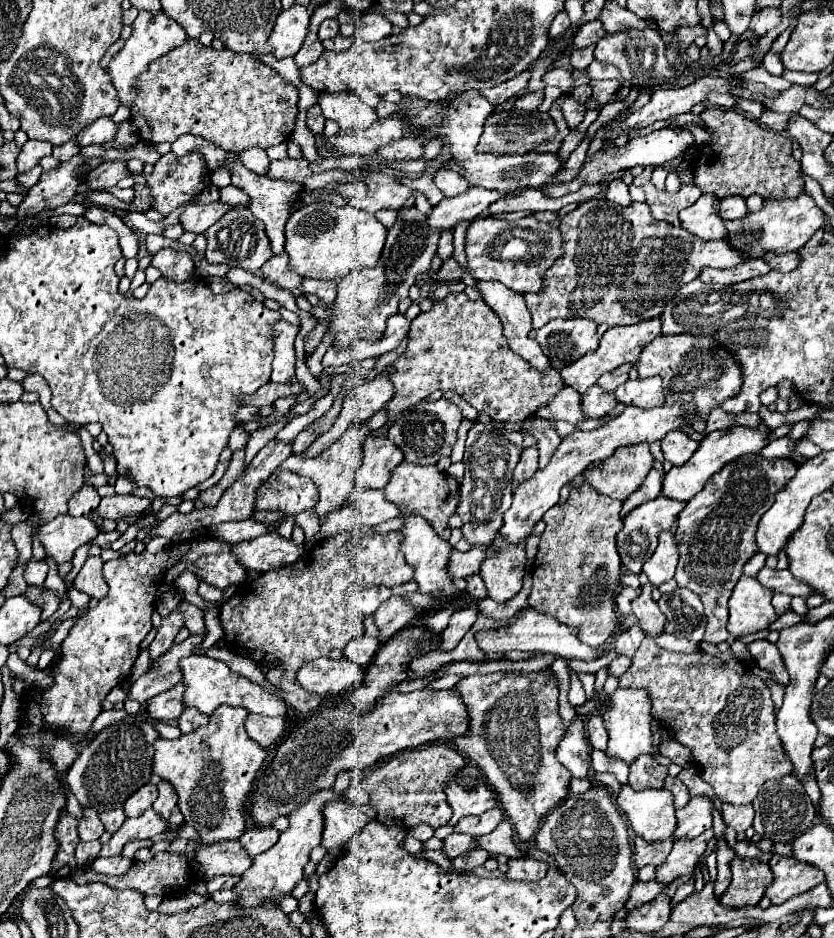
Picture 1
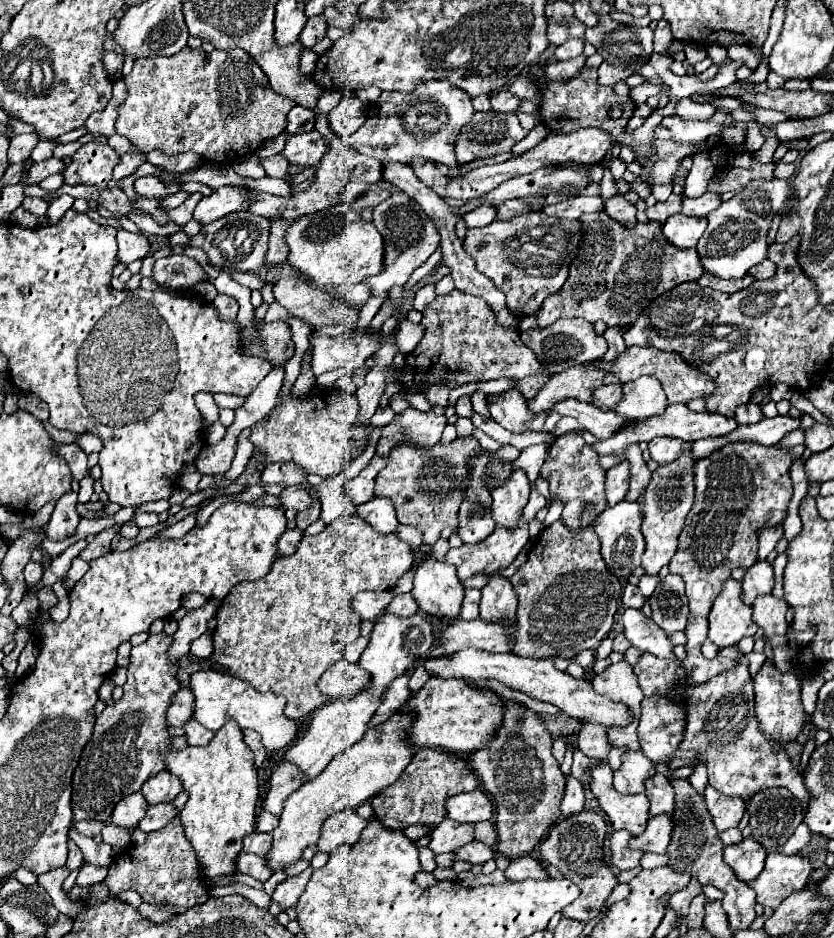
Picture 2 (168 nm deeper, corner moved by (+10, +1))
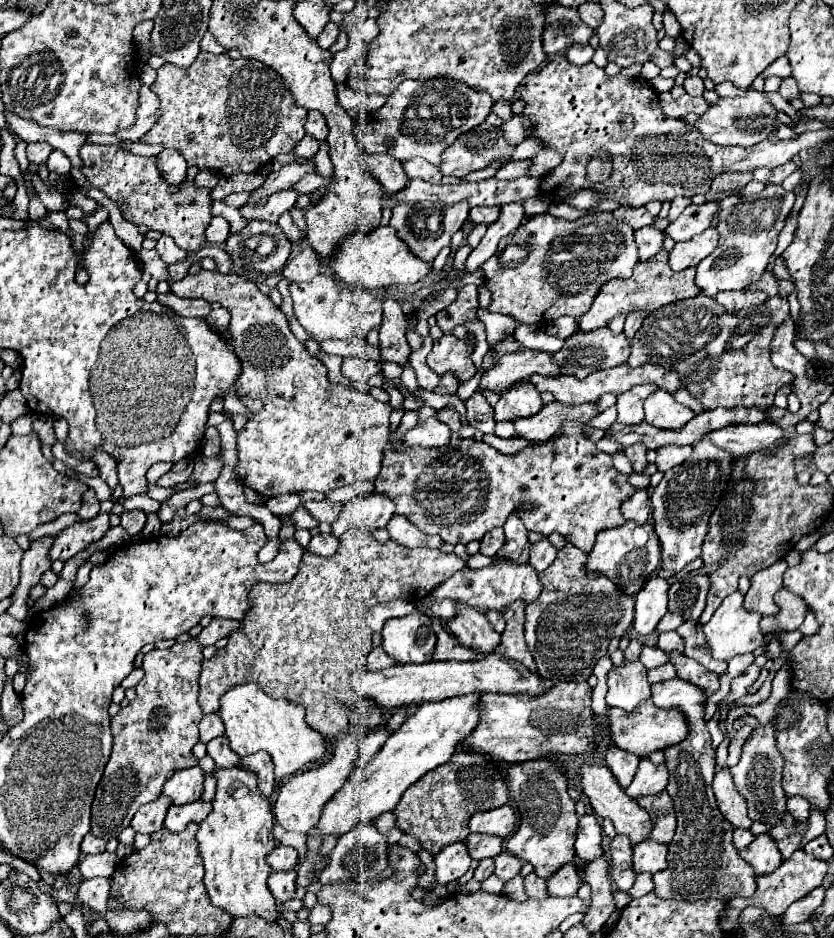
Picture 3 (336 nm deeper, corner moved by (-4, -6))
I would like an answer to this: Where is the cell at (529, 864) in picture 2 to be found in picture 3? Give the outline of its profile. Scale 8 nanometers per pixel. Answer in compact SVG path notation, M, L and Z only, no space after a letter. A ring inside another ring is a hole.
M565 864L551 876L551 880L545 880L549 896L575 896L577 888L581 886L581 874L575 864Z

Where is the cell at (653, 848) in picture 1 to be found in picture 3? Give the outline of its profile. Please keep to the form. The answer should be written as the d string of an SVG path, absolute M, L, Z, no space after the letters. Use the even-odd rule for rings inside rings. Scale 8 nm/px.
M615 836L609 848L609 862L611 862L611 878L619 890L629 890L637 878L635 870L631 868L631 854L633 846L627 836Z

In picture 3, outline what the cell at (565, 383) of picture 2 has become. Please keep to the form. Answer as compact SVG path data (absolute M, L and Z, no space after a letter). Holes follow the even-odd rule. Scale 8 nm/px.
M553 400L545 404L535 416L515 420L517 436L527 440L549 440L565 422L591 422L593 418L597 418L599 416L597 406L599 402L565 406Z

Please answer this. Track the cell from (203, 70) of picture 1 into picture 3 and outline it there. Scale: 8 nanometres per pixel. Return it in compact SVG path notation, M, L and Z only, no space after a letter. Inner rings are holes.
M199 52L197 60L189 68L179 68L173 64L163 64L161 68L157 68L157 78L151 84L151 90L161 102L159 120L155 128L151 128L147 136L143 136L143 142L161 144L163 148L175 148L183 152L189 166L217 170L225 177L239 172L249 174L261 170L271 158L291 152L295 142L305 136L303 126L307 120L307 110L295 104L281 76L259 60L233 60L227 54L215 56L209 52Z

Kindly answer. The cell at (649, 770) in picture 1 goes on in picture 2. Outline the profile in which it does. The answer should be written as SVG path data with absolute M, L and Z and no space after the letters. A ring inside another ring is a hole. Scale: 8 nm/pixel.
M625 751L621 767L613 771L613 785L619 793L635 795L645 791L645 779L655 775L655 765L641 751Z

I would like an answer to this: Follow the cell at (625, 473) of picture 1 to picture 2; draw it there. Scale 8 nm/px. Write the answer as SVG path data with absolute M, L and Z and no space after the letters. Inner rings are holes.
M623 461L607 471L607 481L605 481L607 503L611 507L621 503L625 499L627 491L629 491L629 463Z

